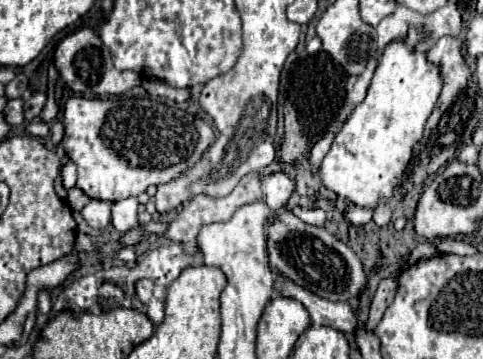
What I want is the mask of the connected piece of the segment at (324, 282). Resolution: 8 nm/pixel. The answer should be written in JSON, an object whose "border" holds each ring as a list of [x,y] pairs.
{"border":[[[284,211],[266,223],[270,267],[296,285],[330,301],[348,301],[366,287],[366,275],[358,255],[324,227],[308,225],[290,211]]]}

